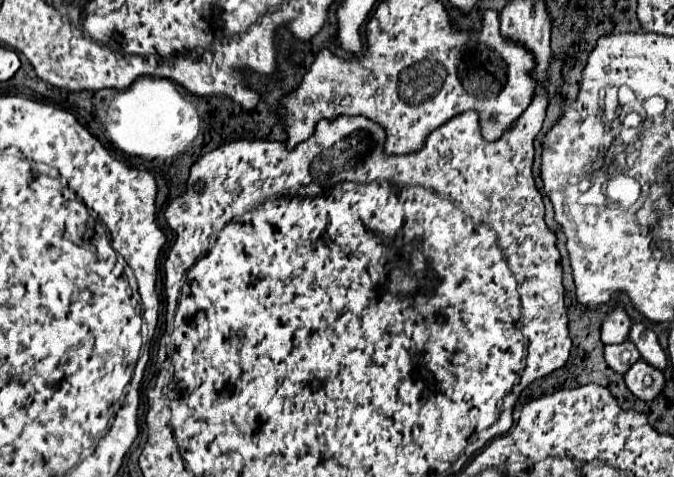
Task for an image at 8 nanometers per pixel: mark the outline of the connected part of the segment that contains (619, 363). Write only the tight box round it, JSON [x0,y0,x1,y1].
[604,339,638,373]

